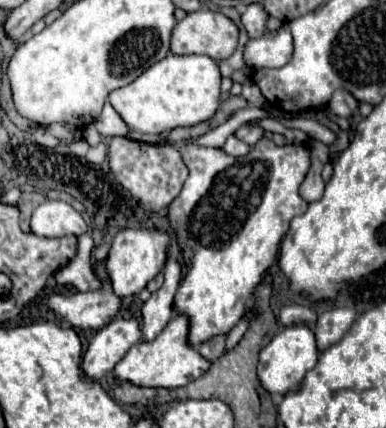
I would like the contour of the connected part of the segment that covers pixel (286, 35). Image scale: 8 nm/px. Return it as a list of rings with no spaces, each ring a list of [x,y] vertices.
[[[284,23],[276,31],[268,31],[258,39],[250,39],[244,49],[246,65],[260,67],[282,67],[292,57],[292,33]]]

